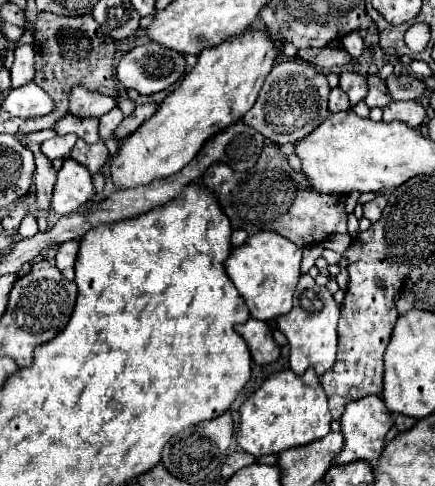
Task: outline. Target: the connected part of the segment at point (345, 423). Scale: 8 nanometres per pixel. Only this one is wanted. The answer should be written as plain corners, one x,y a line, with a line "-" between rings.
365,396
361,400
351,402
349,406
345,406
345,412
341,416
341,432
345,436
345,446
333,462
335,464
349,464
355,460
375,462
381,456
381,450
385,446
385,434
389,432
391,426
393,426
391,414
379,396

